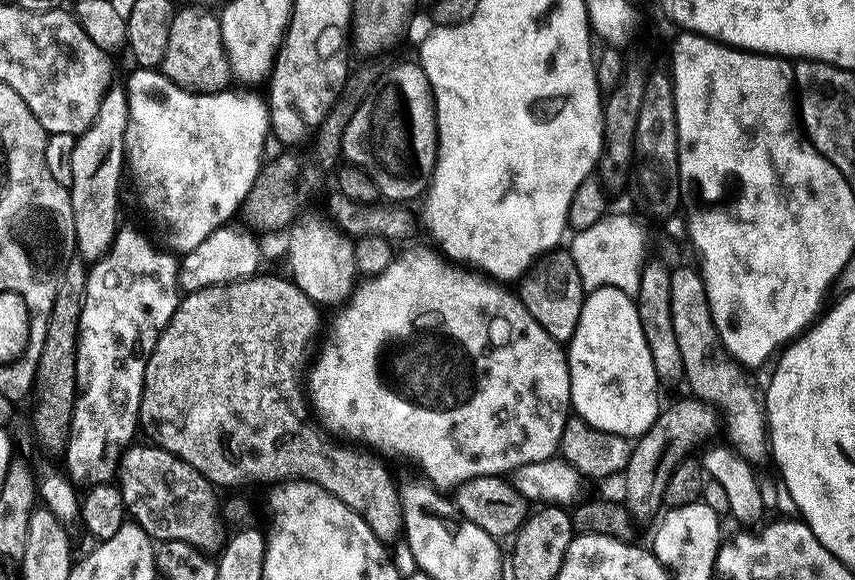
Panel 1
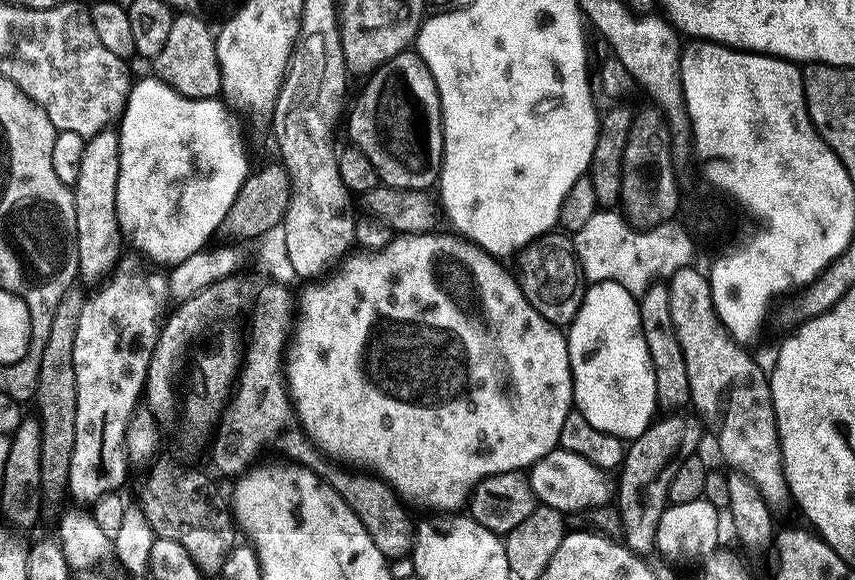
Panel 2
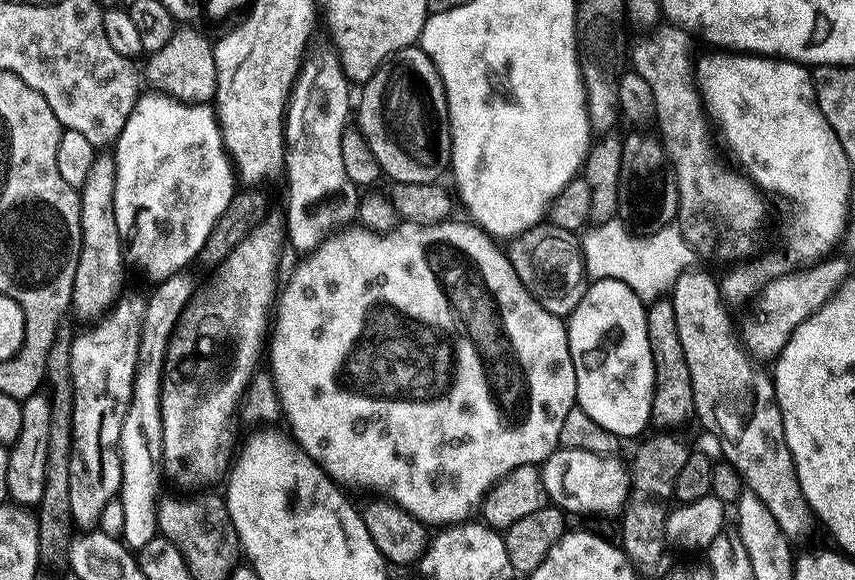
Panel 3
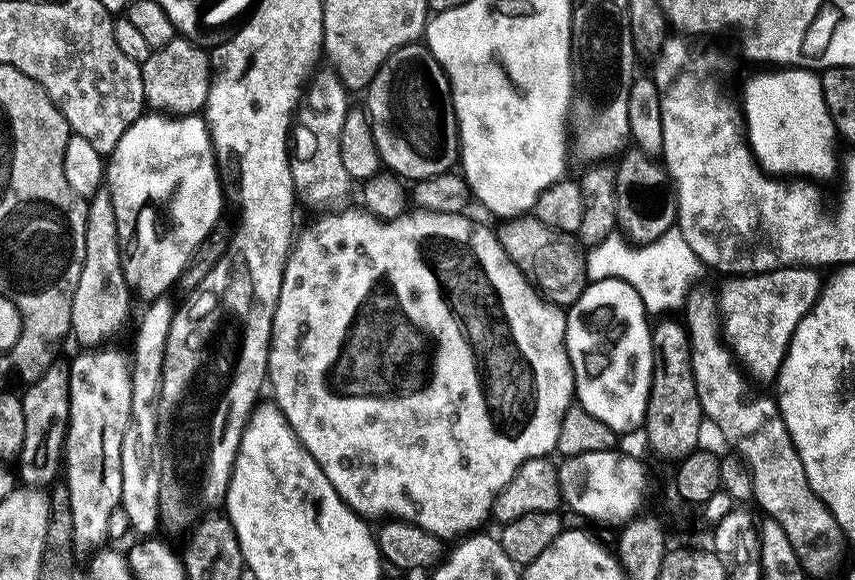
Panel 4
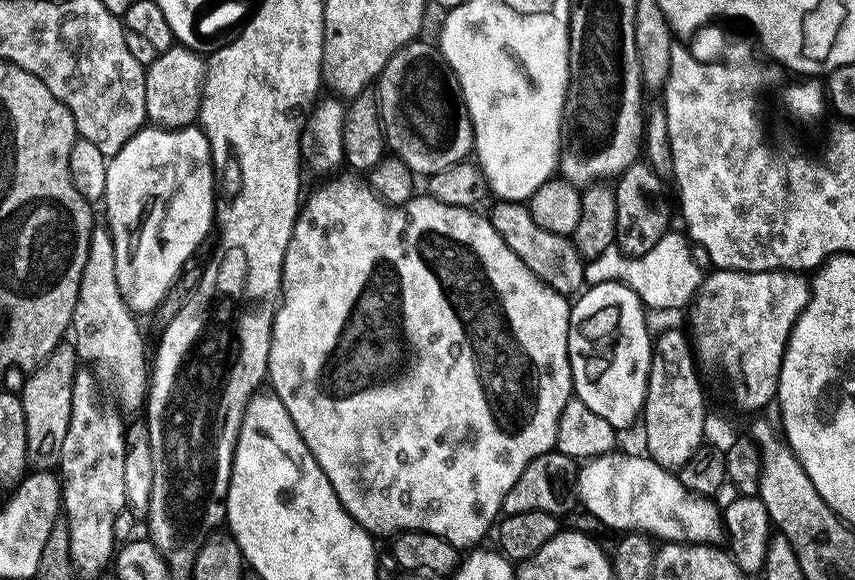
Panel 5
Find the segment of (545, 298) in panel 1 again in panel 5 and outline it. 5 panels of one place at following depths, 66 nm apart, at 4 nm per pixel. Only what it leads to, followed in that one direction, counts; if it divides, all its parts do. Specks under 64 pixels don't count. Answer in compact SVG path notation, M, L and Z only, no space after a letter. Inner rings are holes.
M496 202L493 205L490 219L494 230L498 230L506 246L510 246L510 250L514 250L518 258L522 258L524 265L547 288L553 288L561 296L568 298L585 287L584 266L586 262L569 237L562 234L550 234L550 230L542 230L542 226L534 222L534 218L528 213L523 203Z

